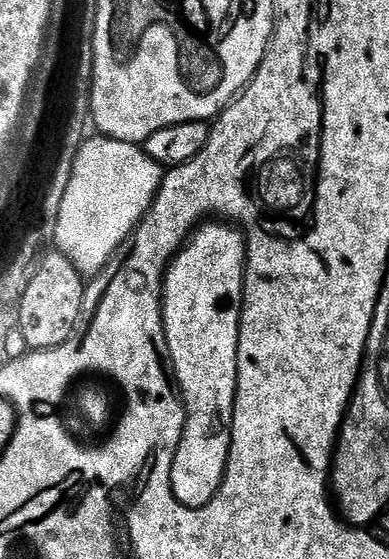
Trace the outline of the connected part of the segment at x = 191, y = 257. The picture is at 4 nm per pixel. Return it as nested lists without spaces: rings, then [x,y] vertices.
[[[205,223],[200,227],[194,228],[193,232],[188,234],[187,240],[180,249],[177,250],[175,256],[170,260],[165,271],[165,283],[163,286],[163,312],[165,314],[165,338],[167,339],[167,347],[169,348],[169,358],[173,360],[173,376],[177,379],[177,388],[181,394],[181,399],[185,403],[185,430],[181,436],[179,447],[173,456],[173,468],[179,471],[185,477],[189,477],[193,473],[193,469],[210,469],[216,475],[224,474],[225,465],[229,461],[229,448],[231,447],[231,439],[233,438],[233,408],[235,407],[235,399],[237,398],[237,348],[239,347],[239,335],[241,334],[241,303],[245,296],[245,234],[240,228],[234,227],[229,223],[217,223],[221,225],[209,225],[213,223]]]

